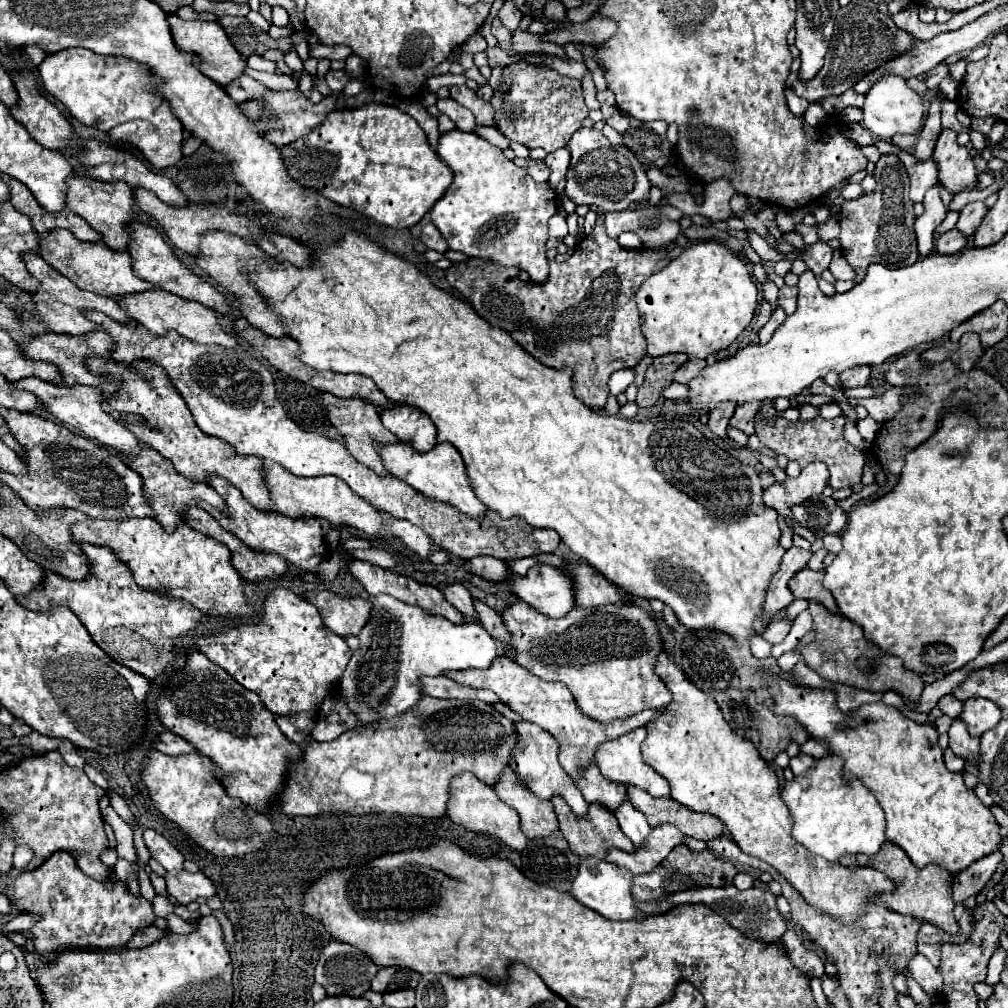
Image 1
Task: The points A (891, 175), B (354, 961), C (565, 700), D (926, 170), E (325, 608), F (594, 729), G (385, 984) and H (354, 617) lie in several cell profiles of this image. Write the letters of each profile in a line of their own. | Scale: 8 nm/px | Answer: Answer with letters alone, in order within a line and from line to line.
A
B
C F
D
E H
G

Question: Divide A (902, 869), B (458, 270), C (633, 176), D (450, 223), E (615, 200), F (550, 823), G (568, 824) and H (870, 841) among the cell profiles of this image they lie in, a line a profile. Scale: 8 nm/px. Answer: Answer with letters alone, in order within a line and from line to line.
A
B
C E
D
F
G
H

